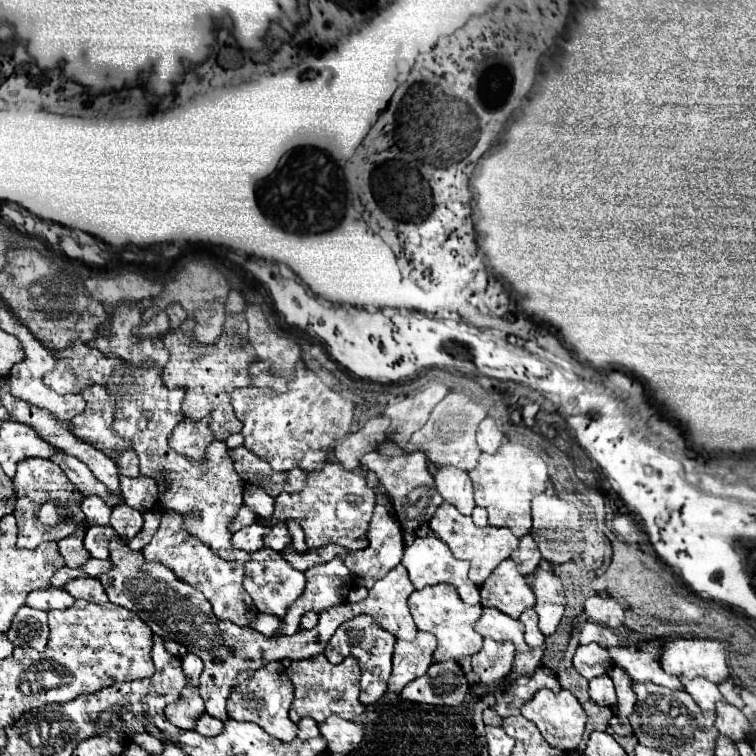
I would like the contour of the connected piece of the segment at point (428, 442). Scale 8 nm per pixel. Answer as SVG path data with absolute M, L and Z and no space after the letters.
M450 391L432 411L430 419L422 429L418 429L406 445L406 451L424 451L432 463L440 465L456 465L464 471L470 471L478 463L478 455L482 453L476 443L476 429L480 421L486 417L486 409L470 395L460 391Z

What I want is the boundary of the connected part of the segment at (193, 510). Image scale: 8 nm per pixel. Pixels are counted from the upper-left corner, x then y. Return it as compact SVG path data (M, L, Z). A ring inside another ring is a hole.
M132 363L118 365L106 383L106 391L116 405L114 415L114 433L126 441L130 441L132 449L140 459L140 473L154 479L158 483L158 501L168 511L178 511L184 517L184 529L202 539L212 551L218 553L226 561L246 563L252 553L237 549L230 543L230 533L226 531L228 523L236 517L242 507L242 491L244 485L240 475L234 471L230 457L226 455L228 447L222 441L214 441L206 449L206 461L194 467L190 459L182 459L176 451L170 451L168 437L172 429L182 421L180 403L184 399L182 389L168 389L162 381L162 367L158 365L142 365L136 367Z

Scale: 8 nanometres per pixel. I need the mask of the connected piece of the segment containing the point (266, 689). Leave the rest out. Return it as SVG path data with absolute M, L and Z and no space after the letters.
M280 661L268 663L256 671L240 671L232 693L228 697L228 715L236 721L252 721L260 725L266 733L280 741L292 741L296 737L296 723L290 721L288 709L294 699L294 685L284 673L284 665Z

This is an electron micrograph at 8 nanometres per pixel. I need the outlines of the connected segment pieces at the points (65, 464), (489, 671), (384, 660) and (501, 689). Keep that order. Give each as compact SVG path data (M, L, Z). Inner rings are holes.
M58 453L58 455L54 455L52 461L66 473L66 477L80 489L80 493L82 493L84 497L86 497L86 495L98 495L108 507L116 507L116 505L122 505L122 503L124 503L124 497L122 497L122 495L114 495L106 485L102 485L102 483L92 475L92 471L90 471L82 461L78 461L76 457L66 455L66 453Z
M484 639L484 647L478 655L472 657L472 667L480 675L482 683L498 683L512 671L514 663L514 645L510 641L492 641Z
M358 615L346 623L342 623L336 633L330 637L324 655L330 663L340 663L344 657L356 657L360 669L362 669L362 681L360 681L360 703L372 705L386 693L386 683L392 671L392 649L394 649L396 637L378 627L370 615Z
M538 667L532 675L520 675L514 681L502 681L494 689L496 705L492 709L500 717L518 715L520 705L526 703L528 699L532 699L532 695L542 687L546 687L546 689L550 689L554 693L558 693L562 689L556 675L552 671L548 671L546 667Z

